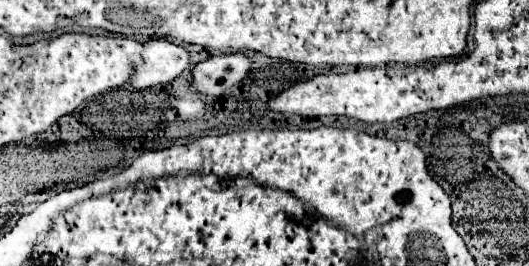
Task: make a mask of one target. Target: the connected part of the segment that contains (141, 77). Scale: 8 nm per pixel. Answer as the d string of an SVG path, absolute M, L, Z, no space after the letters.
M152 39L144 43L144 65L136 69L130 83L138 89L170 83L190 67L190 53L168 39Z

